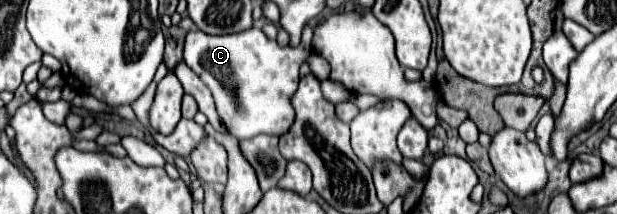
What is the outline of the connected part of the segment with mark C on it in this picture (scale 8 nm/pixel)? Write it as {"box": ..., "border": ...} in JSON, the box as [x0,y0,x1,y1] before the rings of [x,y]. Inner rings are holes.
{"box":[185,27,313,139],"border":[[[251,27],[231,35],[207,35],[191,29],[185,39],[185,63],[211,89],[225,129],[237,139],[251,139],[259,133],[283,135],[295,121],[291,97],[299,85],[299,67],[311,53],[313,29],[303,28],[300,45],[279,47],[277,41]]]}

